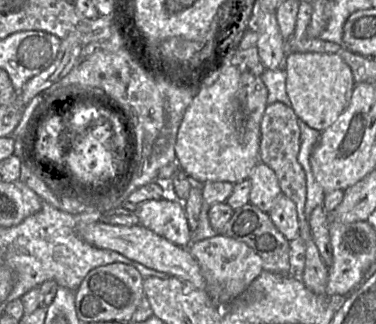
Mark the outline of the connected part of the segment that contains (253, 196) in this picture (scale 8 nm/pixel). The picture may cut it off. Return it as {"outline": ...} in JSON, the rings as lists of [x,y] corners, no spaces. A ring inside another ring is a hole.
{"outline":[[[259,162],[249,179],[252,184],[249,202],[261,211],[269,213],[282,194],[275,172],[263,162]]]}

